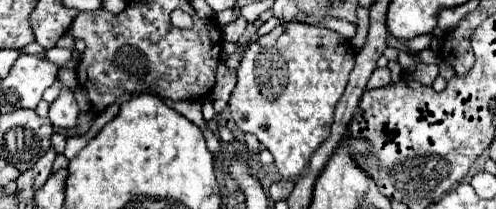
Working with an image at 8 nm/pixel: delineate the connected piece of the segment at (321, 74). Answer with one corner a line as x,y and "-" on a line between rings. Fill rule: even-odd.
280,23
246,47
236,73
238,83
228,101
232,119
274,155
274,165
284,179
294,179
306,169
312,151
330,135
334,107
352,69
354,53
336,31

